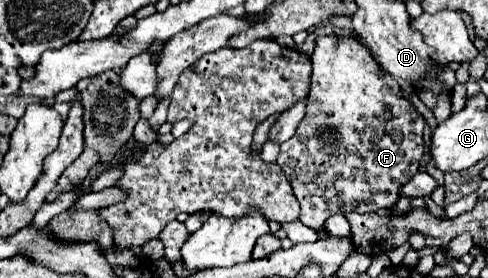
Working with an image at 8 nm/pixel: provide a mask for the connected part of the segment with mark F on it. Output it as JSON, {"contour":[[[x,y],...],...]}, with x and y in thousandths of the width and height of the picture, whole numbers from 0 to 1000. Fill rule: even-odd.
{"contour":[[[656,129],[648,144],[639,245],[627,410],[615,432],[607,482],[574,525],[566,590],[582,612],[602,705],[615,727],[615,799],[656,835],[664,799],[684,770],[709,770],[721,755],[738,770],[770,763],[779,748],[803,748],[816,727],[820,669],[840,655],[869,561],[865,468],[873,439],[844,396],[832,353],[816,345],[820,302],[803,273],[775,273],[775,237],[762,194],[721,129]]]}

